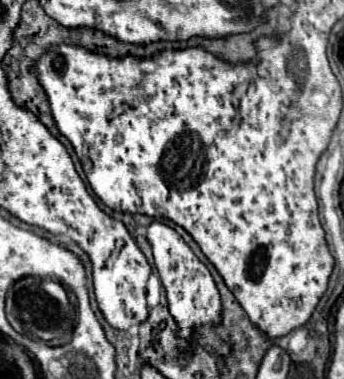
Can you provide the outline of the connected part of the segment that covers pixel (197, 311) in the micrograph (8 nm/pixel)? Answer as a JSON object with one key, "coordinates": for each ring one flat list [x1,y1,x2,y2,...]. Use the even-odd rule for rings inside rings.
{"coordinates":[[152,223,146,229,146,239,152,247,154,265,158,269,160,281,166,289,168,309,180,327,178,335,184,339,190,339,194,327,204,325,204,323,218,325,218,317,220,317,218,289,214,285,214,279,212,279,208,267,194,255,194,251,188,247,188,243,172,227,168,227,164,223]]}

